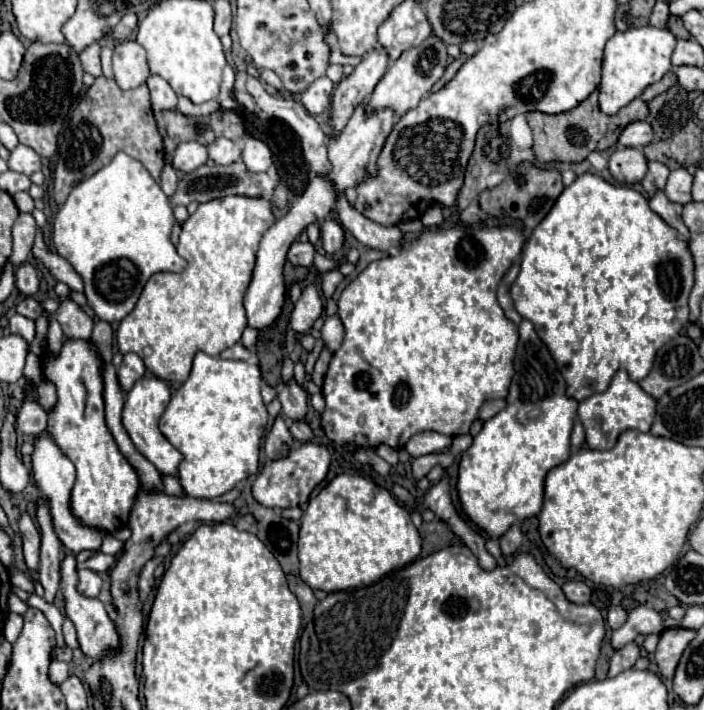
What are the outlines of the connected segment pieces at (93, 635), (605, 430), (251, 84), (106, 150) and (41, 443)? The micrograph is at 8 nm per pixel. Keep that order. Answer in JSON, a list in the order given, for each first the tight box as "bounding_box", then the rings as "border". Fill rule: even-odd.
[{"bounding_box":[60,555,120,661],"border":[[[68,555],[64,561],[62,561],[62,581],[60,581],[60,587],[62,587],[62,593],[64,593],[64,599],[66,599],[66,615],[68,619],[74,623],[76,627],[76,633],[78,633],[78,643],[80,643],[80,649],[86,657],[90,657],[92,661],[102,661],[106,655],[104,653],[110,653],[110,651],[116,651],[120,647],[120,637],[118,637],[118,631],[116,631],[116,625],[114,621],[108,617],[106,613],[106,607],[100,599],[90,599],[90,597],[84,597],[76,591],[76,559],[72,555]]]},{"bounding_box":[578,369,656,451],"border":[[[620,369],[614,375],[610,387],[604,393],[590,395],[578,407],[578,417],[586,431],[586,443],[590,449],[598,449],[598,451],[612,449],[618,435],[626,429],[636,429],[636,431],[648,433],[652,427],[654,415],[656,415],[656,401],[646,391],[642,391],[642,387],[638,383],[630,381],[630,377],[624,369]]]},{"bounding_box":[246,77,330,177],"border":[[[248,77],[248,81],[246,81],[246,87],[248,87],[248,93],[256,99],[256,103],[258,103],[258,107],[264,111],[264,113],[268,113],[270,117],[280,117],[282,121],[286,121],[296,133],[298,133],[298,137],[300,137],[300,143],[302,143],[302,151],[304,151],[304,157],[306,157],[306,161],[308,161],[308,165],[310,165],[310,169],[312,169],[312,173],[314,175],[322,175],[322,177],[326,177],[328,173],[330,173],[330,161],[328,161],[328,147],[326,147],[326,135],[324,135],[324,131],[322,131],[322,127],[320,127],[320,123],[302,107],[302,103],[298,103],[298,101],[294,101],[294,99],[290,99],[290,97],[282,97],[282,95],[270,95],[264,87],[262,87],[262,83],[258,81],[258,79],[254,79],[254,77]]]},{"bounding_box":[54,77,164,205],"border":[[[96,77],[94,85],[86,89],[86,93],[80,97],[80,101],[74,105],[74,109],[70,111],[70,125],[64,127],[64,133],[58,137],[58,155],[56,155],[56,167],[54,167],[54,201],[58,205],[62,205],[68,197],[68,193],[72,191],[74,185],[78,185],[80,181],[88,179],[90,175],[94,175],[98,169],[102,169],[106,163],[110,163],[110,159],[118,153],[124,151],[126,155],[138,159],[148,171],[150,175],[158,181],[160,179],[160,171],[164,167],[164,147],[162,147],[162,137],[158,133],[158,125],[156,119],[152,115],[152,107],[150,107],[150,91],[146,85],[140,85],[136,89],[120,89],[116,85],[114,79],[106,79],[106,77]]]},{"bounding_box":[32,433,104,553],"border":[[[42,433],[36,441],[34,441],[34,453],[32,453],[32,475],[34,481],[38,485],[38,491],[42,495],[42,499],[46,501],[48,509],[50,509],[50,517],[52,517],[52,527],[54,533],[58,535],[58,539],[64,543],[64,547],[68,547],[70,551],[78,553],[82,549],[90,549],[90,551],[98,551],[104,531],[98,529],[90,529],[86,525],[82,525],[70,511],[70,491],[76,479],[76,471],[74,465],[68,457],[64,457],[60,453],[60,449],[56,447],[56,443],[52,441],[52,437],[48,437],[46,433]]]}]

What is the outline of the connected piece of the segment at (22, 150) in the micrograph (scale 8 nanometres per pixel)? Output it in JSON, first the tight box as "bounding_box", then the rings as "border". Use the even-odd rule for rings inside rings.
{"bounding_box":[8,145,40,175],"border":[[[16,145],[16,149],[10,151],[10,157],[8,157],[8,167],[12,171],[18,171],[18,173],[24,173],[24,175],[30,175],[34,171],[40,171],[40,155],[26,147],[26,145]]]}

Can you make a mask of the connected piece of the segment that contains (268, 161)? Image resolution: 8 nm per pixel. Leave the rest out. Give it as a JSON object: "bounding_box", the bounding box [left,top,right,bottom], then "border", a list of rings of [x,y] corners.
{"bounding_box":[242,135,272,173],"border":[[[246,135],[244,137],[244,149],[242,149],[242,161],[246,163],[246,167],[254,173],[260,171],[268,171],[268,167],[272,165],[272,155],[266,143],[262,143],[256,137]]]}

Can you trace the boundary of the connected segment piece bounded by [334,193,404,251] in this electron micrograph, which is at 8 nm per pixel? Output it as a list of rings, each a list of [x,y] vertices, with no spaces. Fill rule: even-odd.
[[[344,193],[336,195],[334,209],[338,213],[338,221],[342,229],[350,231],[362,245],[378,251],[388,251],[390,247],[402,247],[404,239],[400,227],[384,227],[366,219],[348,203]]]

